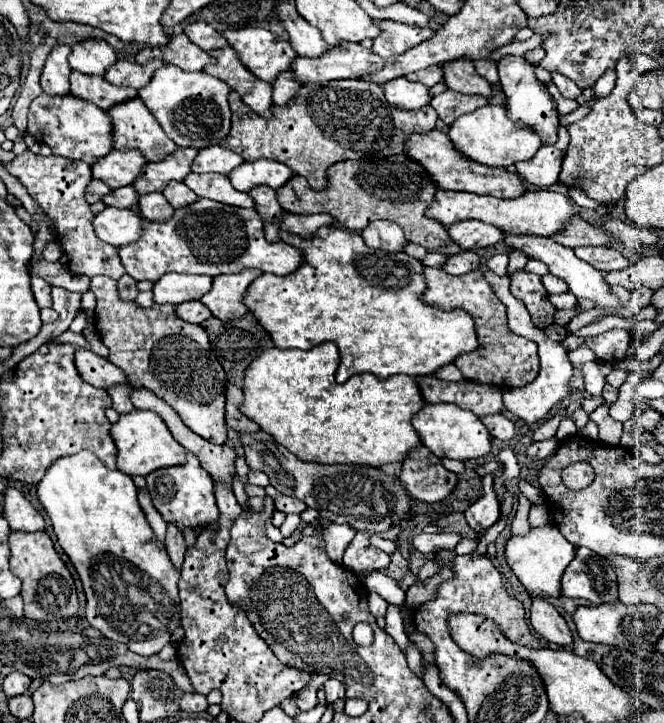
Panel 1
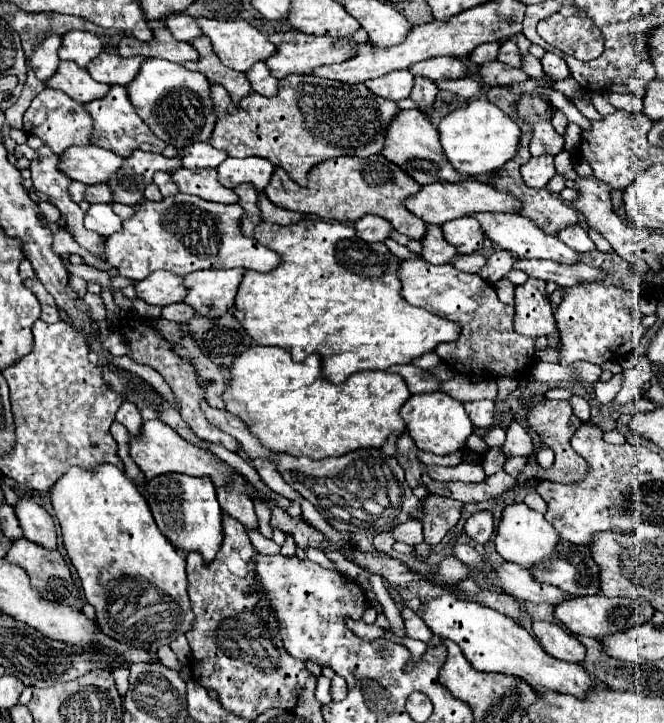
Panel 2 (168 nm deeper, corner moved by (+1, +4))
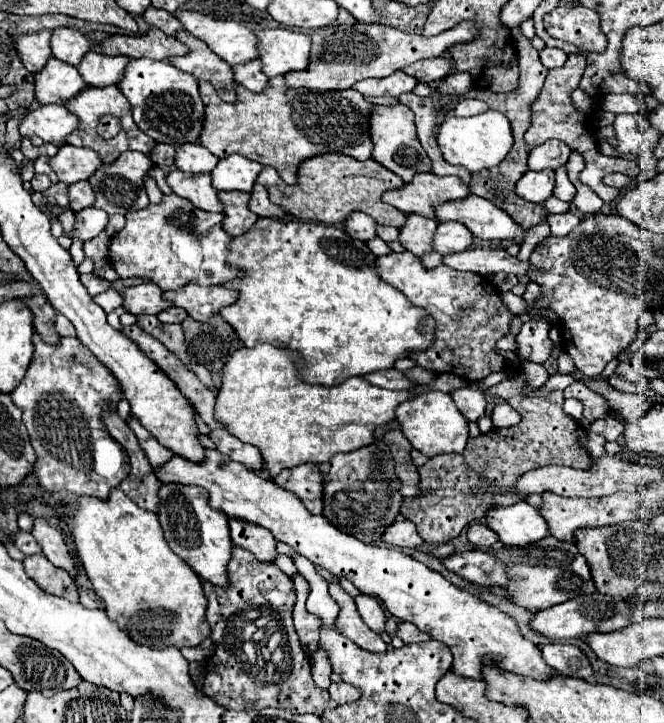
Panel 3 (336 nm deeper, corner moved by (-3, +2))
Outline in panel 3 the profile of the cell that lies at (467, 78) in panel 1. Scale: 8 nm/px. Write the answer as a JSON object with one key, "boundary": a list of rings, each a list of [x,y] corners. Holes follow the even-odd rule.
{"boundary":[[[436,57],[436,59],[426,59],[426,61],[418,61],[412,63],[406,69],[412,77],[416,77],[418,81],[440,81],[444,77],[448,77],[452,73],[452,63],[448,57]]]}

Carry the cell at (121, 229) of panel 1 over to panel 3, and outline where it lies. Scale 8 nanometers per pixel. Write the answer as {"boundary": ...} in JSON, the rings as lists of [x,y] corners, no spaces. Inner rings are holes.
{"boundary":[[[96,207],[90,209],[82,209],[76,213],[76,227],[74,233],[70,233],[70,237],[78,237],[82,241],[90,241],[94,237],[98,237],[108,225],[108,213]]]}

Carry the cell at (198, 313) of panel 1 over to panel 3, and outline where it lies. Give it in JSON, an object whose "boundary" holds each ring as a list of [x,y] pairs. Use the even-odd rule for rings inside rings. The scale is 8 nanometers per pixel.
{"boundary":[[[170,307],[170,309],[162,311],[162,313],[158,313],[158,319],[162,323],[182,323],[186,317],[188,317],[186,309],[180,309],[180,307]]]}

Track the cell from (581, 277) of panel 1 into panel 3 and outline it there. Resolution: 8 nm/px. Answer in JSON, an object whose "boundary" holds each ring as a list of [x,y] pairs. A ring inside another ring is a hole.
{"boundary":[[[476,195],[466,201],[438,205],[438,221],[460,221],[474,233],[474,237],[496,243],[506,239],[524,243],[528,233],[528,229],[520,227],[506,211]]]}

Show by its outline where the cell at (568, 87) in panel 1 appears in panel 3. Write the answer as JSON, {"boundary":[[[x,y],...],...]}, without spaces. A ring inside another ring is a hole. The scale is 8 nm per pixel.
{"boundary":[[[546,47],[542,53],[540,53],[540,61],[546,69],[554,69],[554,67],[562,67],[566,63],[566,53],[560,51],[560,49],[550,49]]]}

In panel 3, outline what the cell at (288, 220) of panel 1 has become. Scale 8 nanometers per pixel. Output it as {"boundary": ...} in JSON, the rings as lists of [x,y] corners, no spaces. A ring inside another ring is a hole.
{"boundary":[[[256,183],[254,189],[252,189],[250,209],[252,209],[258,217],[276,217],[276,219],[284,219],[284,217],[286,217],[284,209],[278,207],[278,205],[274,205],[274,203],[268,199],[268,191],[266,191],[266,187],[262,187],[260,183]]]}

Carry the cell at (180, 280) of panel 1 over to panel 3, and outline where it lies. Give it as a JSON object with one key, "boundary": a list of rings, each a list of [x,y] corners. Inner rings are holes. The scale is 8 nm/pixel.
{"boundary":[[[144,281],[132,287],[126,287],[122,291],[124,297],[124,307],[132,315],[148,313],[148,315],[158,315],[160,311],[172,307],[170,301],[162,299],[162,289],[154,281]]]}

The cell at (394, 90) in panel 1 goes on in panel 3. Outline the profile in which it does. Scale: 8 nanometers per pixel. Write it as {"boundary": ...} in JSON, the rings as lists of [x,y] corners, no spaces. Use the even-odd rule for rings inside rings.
{"boundary":[[[404,71],[392,73],[384,79],[366,79],[354,85],[356,91],[364,93],[366,97],[398,97],[402,93],[410,93],[416,87],[416,79],[406,75]]]}

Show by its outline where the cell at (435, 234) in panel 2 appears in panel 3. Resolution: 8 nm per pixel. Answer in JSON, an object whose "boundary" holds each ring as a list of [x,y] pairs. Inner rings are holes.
{"boundary":[[[408,215],[406,225],[400,229],[400,243],[414,255],[422,257],[428,251],[434,251],[434,233],[436,233],[438,223],[434,219],[426,217],[414,217]]]}

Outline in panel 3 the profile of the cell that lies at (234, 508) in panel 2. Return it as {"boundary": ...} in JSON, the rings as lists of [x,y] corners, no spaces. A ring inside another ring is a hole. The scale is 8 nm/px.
{"boundary":[[[230,519],[230,535],[234,545],[242,545],[250,549],[260,561],[274,561],[276,557],[276,539],[274,535],[260,527],[242,519]]]}

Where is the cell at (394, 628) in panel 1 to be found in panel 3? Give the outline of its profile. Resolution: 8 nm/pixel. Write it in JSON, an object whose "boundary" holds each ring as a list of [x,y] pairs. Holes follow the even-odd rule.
{"boundary":[[[315,566],[315,568],[329,583],[329,593],[340,607],[338,627],[340,627],[342,635],[346,635],[348,639],[352,639],[354,643],[358,643],[358,645],[360,645],[362,649],[366,649],[366,651],[374,651],[374,653],[376,653],[376,651],[378,651],[378,653],[380,653],[380,651],[386,651],[386,643],[380,639],[380,635],[374,633],[374,631],[362,621],[362,617],[356,613],[354,599],[340,587],[338,577],[320,566]]]}

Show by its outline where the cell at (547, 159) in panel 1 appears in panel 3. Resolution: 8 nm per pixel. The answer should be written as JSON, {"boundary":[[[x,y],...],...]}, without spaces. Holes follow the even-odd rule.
{"boundary":[[[526,171],[522,179],[516,183],[516,193],[532,203],[544,203],[554,189],[554,171]]]}

